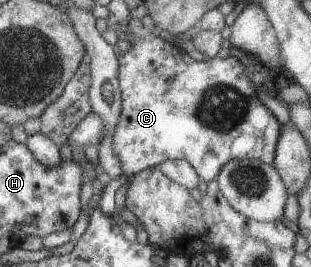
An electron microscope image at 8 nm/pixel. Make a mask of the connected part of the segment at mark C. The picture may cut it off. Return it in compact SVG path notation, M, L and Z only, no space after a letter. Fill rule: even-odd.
M130 17L127 20L127 24L130 30L132 30L128 36L132 34L134 40L130 42L130 50L119 58L119 81L122 93L122 110L118 124L114 129L113 141L111 142L112 150L114 151L116 158L121 160L123 174L127 178L131 178L133 175L142 172L144 169L158 167L160 163L163 163L168 159L184 159L194 167L194 170L196 170L198 176L202 178L202 182L206 185L210 181L217 180L217 176L222 170L222 167L232 159L258 159L269 165L275 163L275 154L281 131L281 124L276 117L274 117L272 111L258 99L258 88L256 88L255 84L250 81L248 76L246 76L246 72L244 72L246 68L237 58L230 56L226 59L207 57L204 61L197 62L178 44L173 44L162 39L158 36L157 32L150 32L150 30L142 25L140 19Z

